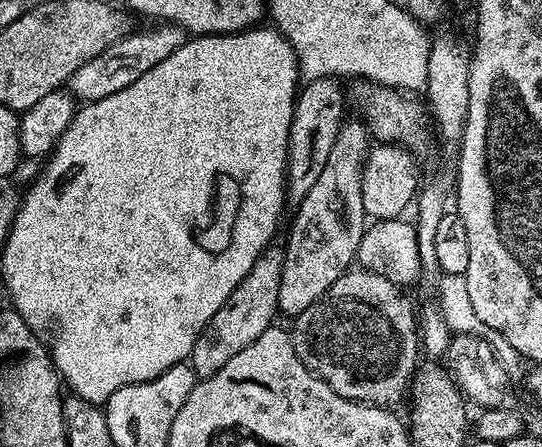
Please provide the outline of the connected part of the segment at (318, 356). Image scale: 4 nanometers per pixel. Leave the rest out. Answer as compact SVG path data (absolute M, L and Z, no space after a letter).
M359 267L343 273L335 283L306 311L291 322L290 332L298 359L311 373L315 373L338 395L351 401L363 401L381 407L395 406L400 396L405 396L418 368L418 317L412 305L400 294L401 286L382 275Z

